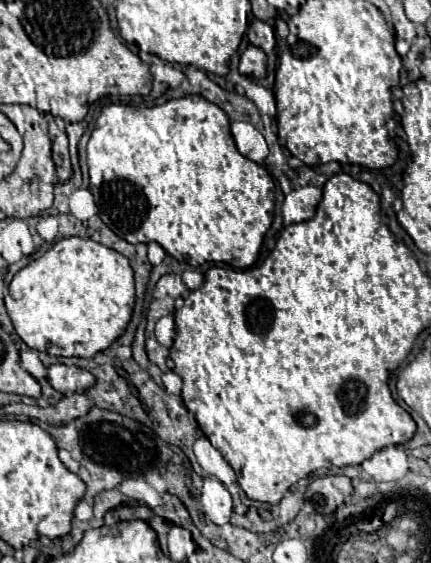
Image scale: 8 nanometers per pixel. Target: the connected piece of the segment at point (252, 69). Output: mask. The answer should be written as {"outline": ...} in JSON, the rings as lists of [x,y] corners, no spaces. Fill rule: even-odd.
{"outline":[[[250,45],[242,57],[240,57],[240,73],[248,75],[252,79],[262,81],[267,77],[268,57],[276,55],[275,53],[267,55],[264,51],[260,51],[260,47]]]}

